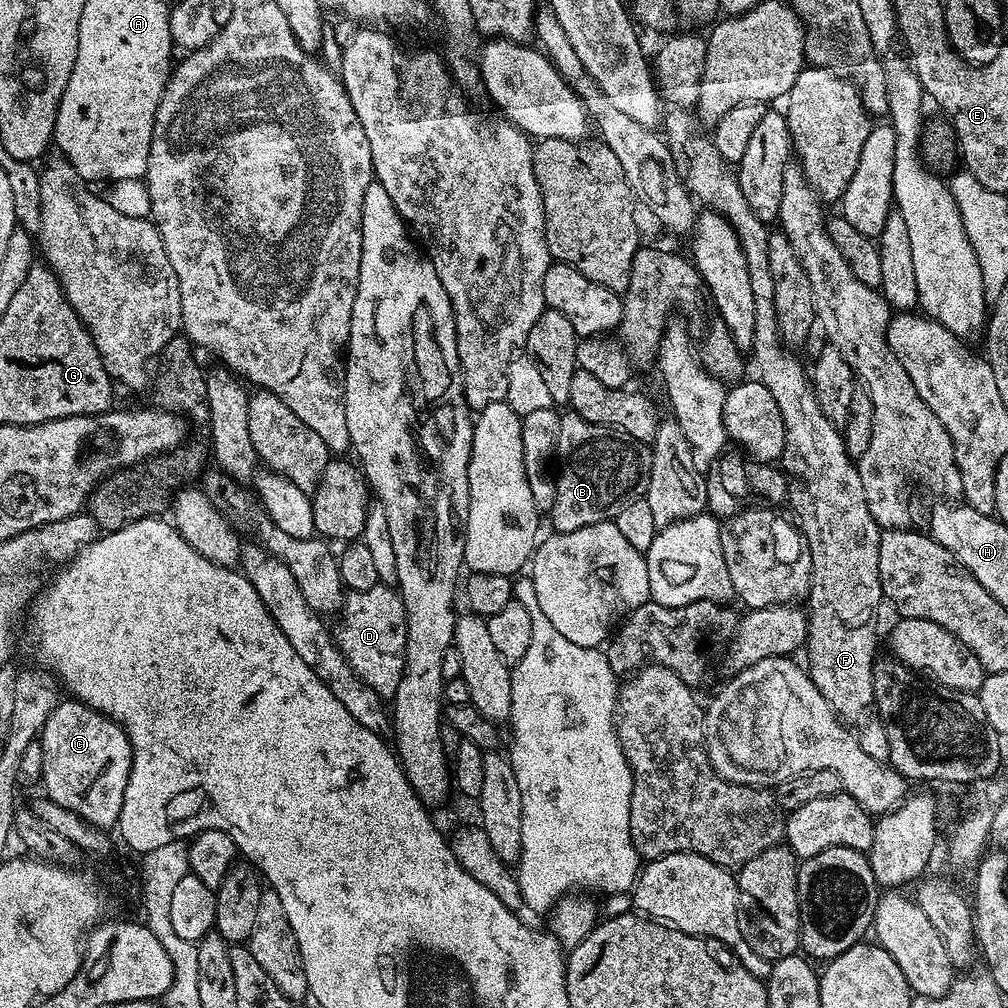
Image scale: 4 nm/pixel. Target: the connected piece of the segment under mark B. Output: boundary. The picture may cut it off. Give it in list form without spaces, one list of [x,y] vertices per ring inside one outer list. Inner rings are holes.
[[[568,410],[560,417],[560,433],[556,443],[555,455],[560,460],[560,473],[554,476],[556,497],[552,500],[552,524],[556,532],[573,532],[588,524],[595,524],[605,519],[604,512],[615,513],[617,507],[633,495],[636,483],[641,483],[646,472],[646,461],[650,456],[647,443],[637,442],[619,431],[603,424],[590,424],[577,412]]]

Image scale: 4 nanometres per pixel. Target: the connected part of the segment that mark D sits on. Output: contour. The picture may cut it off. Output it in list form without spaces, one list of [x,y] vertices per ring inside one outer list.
[[[375,584],[365,592],[348,592],[338,612],[340,625],[334,628],[334,643],[354,674],[381,698],[390,698],[398,690],[404,673],[406,654],[406,610],[395,587]]]

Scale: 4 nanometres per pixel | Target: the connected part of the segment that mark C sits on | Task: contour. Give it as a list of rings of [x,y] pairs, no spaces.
[[[64,698],[56,703],[46,718],[38,735],[42,746],[42,792],[49,800],[58,802],[66,810],[77,812],[86,822],[105,830],[119,825],[120,811],[124,805],[126,786],[132,769],[132,747],[124,729],[100,712],[95,712],[89,704],[80,700]]]

